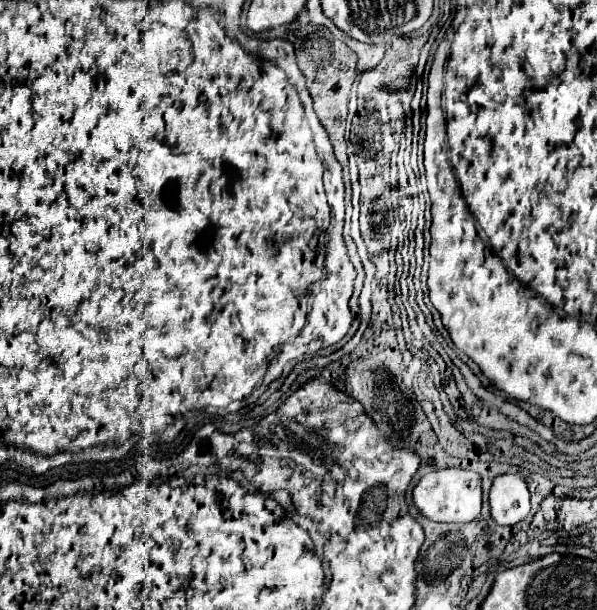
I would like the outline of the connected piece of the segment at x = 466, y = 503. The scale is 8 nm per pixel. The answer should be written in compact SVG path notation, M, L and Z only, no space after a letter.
M456 467L438 469L438 471L432 471L432 473L424 475L416 483L416 487L412 491L412 497L414 497L414 505L418 507L418 511L430 521L468 523L468 521L472 521L480 515L480 507L482 507L480 475L474 473L474 471L456 469Z

